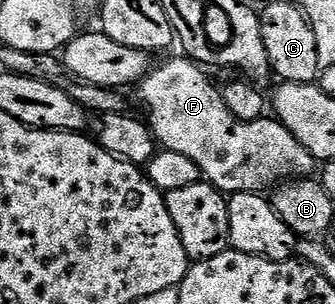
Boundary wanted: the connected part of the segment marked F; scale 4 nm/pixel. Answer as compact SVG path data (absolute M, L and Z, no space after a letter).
M181 58L170 59L159 67L157 64L136 87L146 106L145 118L150 131L165 150L184 153L184 157L196 161L203 180L230 195L238 195L241 191L266 193L277 188L280 181L304 179L315 174L314 155L288 133L283 123L273 117L251 123L232 117L228 105L224 105L221 90L210 84L207 72L193 59Z

